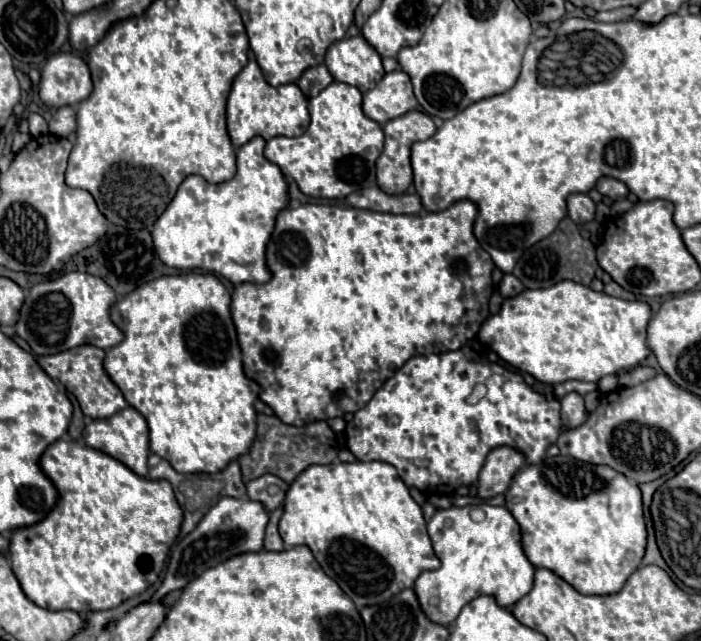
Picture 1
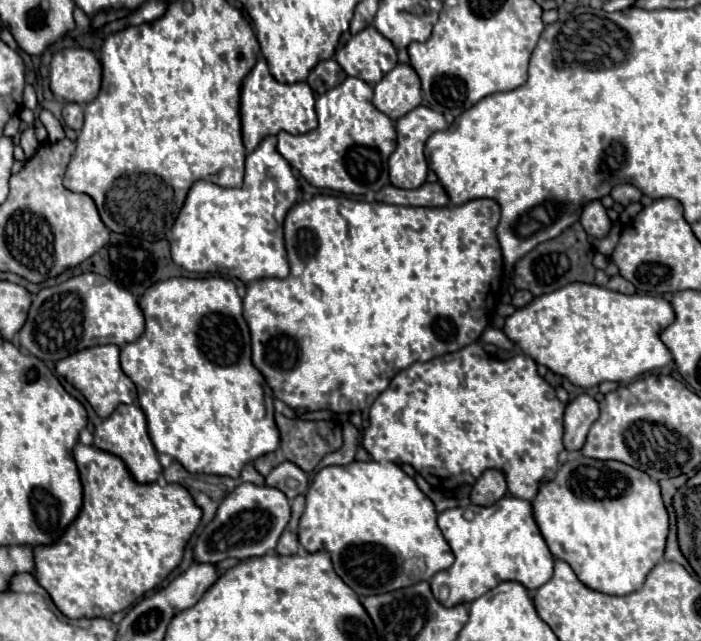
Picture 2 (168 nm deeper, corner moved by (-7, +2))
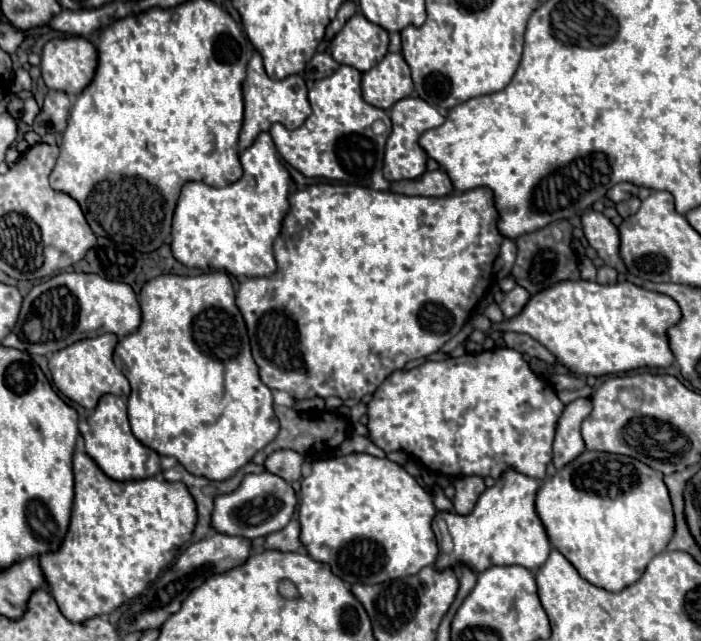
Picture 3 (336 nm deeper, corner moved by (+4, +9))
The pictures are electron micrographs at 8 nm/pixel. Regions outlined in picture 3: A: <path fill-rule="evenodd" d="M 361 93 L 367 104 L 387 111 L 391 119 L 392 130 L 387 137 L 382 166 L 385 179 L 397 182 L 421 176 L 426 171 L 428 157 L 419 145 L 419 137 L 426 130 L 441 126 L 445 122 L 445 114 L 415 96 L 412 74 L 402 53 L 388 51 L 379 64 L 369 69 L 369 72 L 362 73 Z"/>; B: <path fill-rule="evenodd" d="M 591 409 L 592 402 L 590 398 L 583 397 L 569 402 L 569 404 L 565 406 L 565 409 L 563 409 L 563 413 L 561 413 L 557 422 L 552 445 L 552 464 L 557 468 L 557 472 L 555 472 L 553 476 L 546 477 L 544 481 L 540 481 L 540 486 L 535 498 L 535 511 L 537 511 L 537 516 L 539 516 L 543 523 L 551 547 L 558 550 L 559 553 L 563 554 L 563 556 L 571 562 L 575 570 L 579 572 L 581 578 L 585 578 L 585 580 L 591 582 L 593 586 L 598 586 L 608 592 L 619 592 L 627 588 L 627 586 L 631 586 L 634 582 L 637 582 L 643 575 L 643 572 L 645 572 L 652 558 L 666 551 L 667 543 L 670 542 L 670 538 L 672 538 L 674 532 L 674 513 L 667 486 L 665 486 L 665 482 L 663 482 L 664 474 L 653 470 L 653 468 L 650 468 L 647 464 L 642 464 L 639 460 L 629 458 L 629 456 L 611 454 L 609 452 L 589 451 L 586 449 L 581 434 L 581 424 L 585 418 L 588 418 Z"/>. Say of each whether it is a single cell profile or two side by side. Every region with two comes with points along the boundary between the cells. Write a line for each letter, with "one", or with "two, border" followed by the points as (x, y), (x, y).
A: two, border (414, 95), (410, 94), (402, 97), (388, 112)
B: two, border (586, 449), (571, 459), (557, 469)

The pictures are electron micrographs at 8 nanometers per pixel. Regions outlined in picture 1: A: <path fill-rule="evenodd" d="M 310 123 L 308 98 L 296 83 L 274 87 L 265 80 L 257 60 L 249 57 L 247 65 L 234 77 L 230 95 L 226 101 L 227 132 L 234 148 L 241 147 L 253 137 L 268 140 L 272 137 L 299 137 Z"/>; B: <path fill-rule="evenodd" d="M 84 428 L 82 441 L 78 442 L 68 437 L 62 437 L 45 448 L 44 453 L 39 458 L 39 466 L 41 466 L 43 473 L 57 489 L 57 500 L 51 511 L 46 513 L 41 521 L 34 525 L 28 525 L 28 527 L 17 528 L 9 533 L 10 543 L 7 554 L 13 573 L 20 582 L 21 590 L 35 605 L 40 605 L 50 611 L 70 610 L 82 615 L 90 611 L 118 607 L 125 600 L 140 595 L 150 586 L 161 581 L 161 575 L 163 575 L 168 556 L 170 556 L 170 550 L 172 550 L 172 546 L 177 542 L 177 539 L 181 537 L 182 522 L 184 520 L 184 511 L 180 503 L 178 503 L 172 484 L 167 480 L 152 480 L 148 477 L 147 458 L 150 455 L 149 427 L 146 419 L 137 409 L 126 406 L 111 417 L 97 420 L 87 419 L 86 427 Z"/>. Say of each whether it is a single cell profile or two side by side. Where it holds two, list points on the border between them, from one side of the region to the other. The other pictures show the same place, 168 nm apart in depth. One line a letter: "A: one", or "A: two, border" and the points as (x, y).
A: one
B: two, border (82, 441), (88, 446), (116, 458), (140, 476), (147, 477)

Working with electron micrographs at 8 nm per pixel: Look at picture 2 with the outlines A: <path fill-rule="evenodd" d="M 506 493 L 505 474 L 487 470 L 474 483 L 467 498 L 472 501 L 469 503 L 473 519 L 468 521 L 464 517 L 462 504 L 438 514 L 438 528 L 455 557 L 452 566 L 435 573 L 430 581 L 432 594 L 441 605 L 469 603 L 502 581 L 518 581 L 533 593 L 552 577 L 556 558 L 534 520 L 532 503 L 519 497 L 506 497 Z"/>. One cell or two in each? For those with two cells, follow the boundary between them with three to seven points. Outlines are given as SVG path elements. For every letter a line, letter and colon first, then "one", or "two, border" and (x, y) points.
A: two, border (505, 496), (487, 506), (470, 505)

